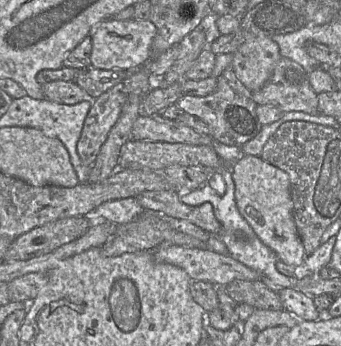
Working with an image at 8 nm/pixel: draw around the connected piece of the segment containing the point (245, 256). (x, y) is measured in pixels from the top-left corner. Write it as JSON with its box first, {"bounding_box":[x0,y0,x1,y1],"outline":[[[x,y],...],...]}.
{"bounding_box":[179,168,297,292],"outline":[[[220,168],[220,174],[226,183],[226,192],[224,195],[219,195],[206,183],[199,189],[179,192],[180,200],[190,206],[200,206],[204,203],[211,204],[214,215],[222,226],[221,231],[213,235],[226,245],[230,257],[258,272],[261,276],[261,280],[266,285],[276,292],[281,288],[296,288],[297,279],[295,277],[286,276],[277,270],[276,261],[278,257],[257,237],[251,226],[240,214],[235,201],[235,184],[232,178],[231,168]]]}

